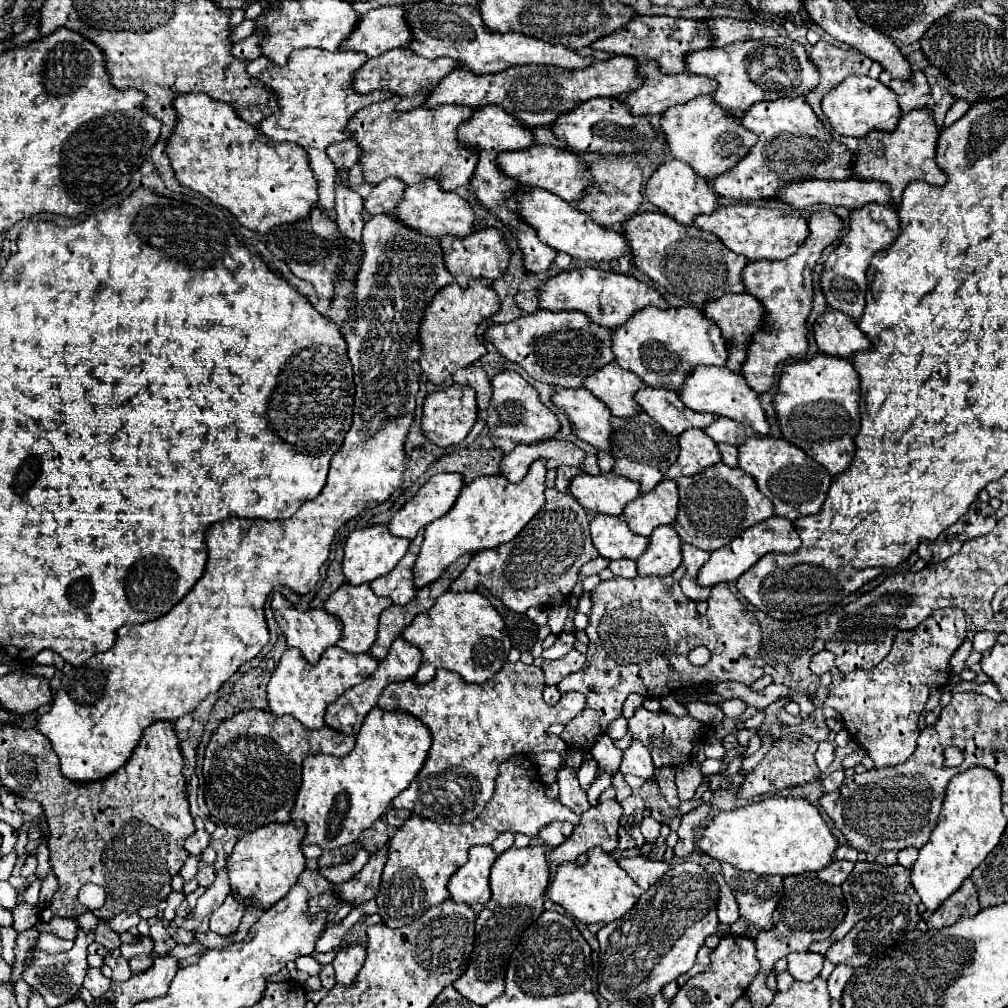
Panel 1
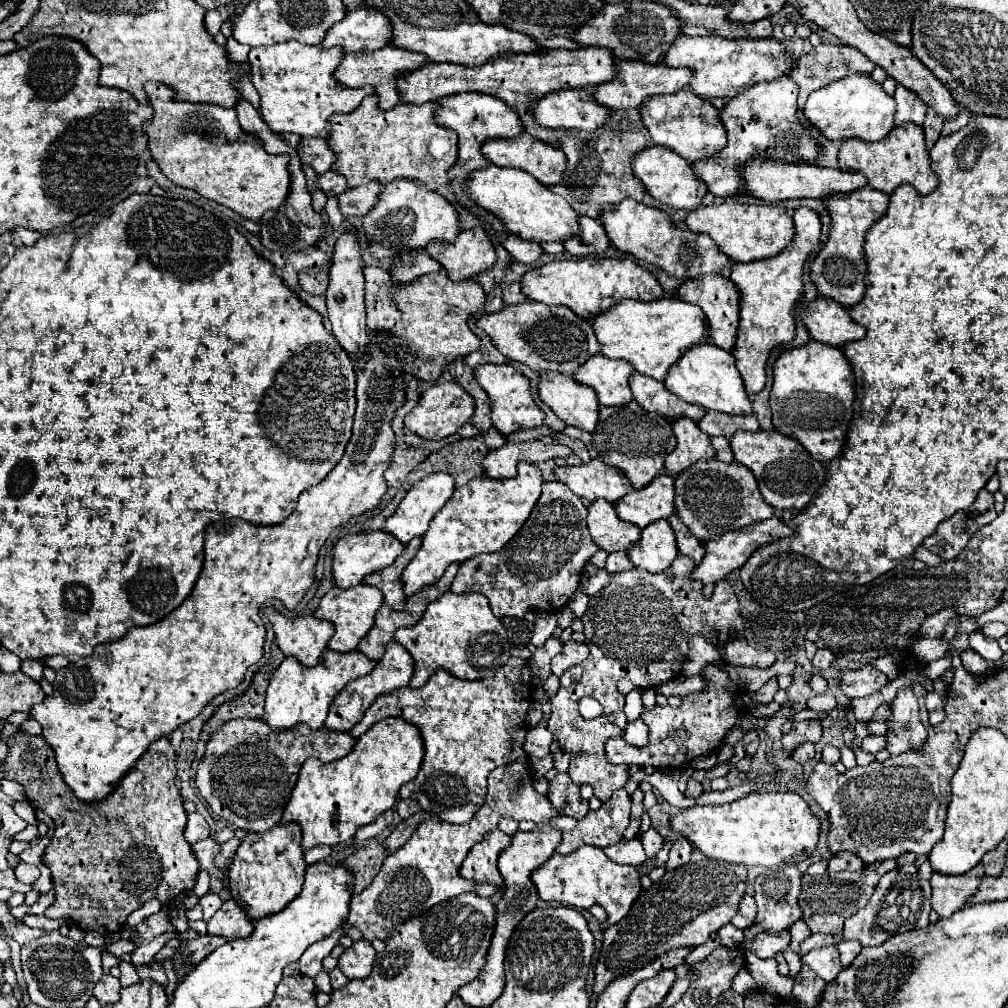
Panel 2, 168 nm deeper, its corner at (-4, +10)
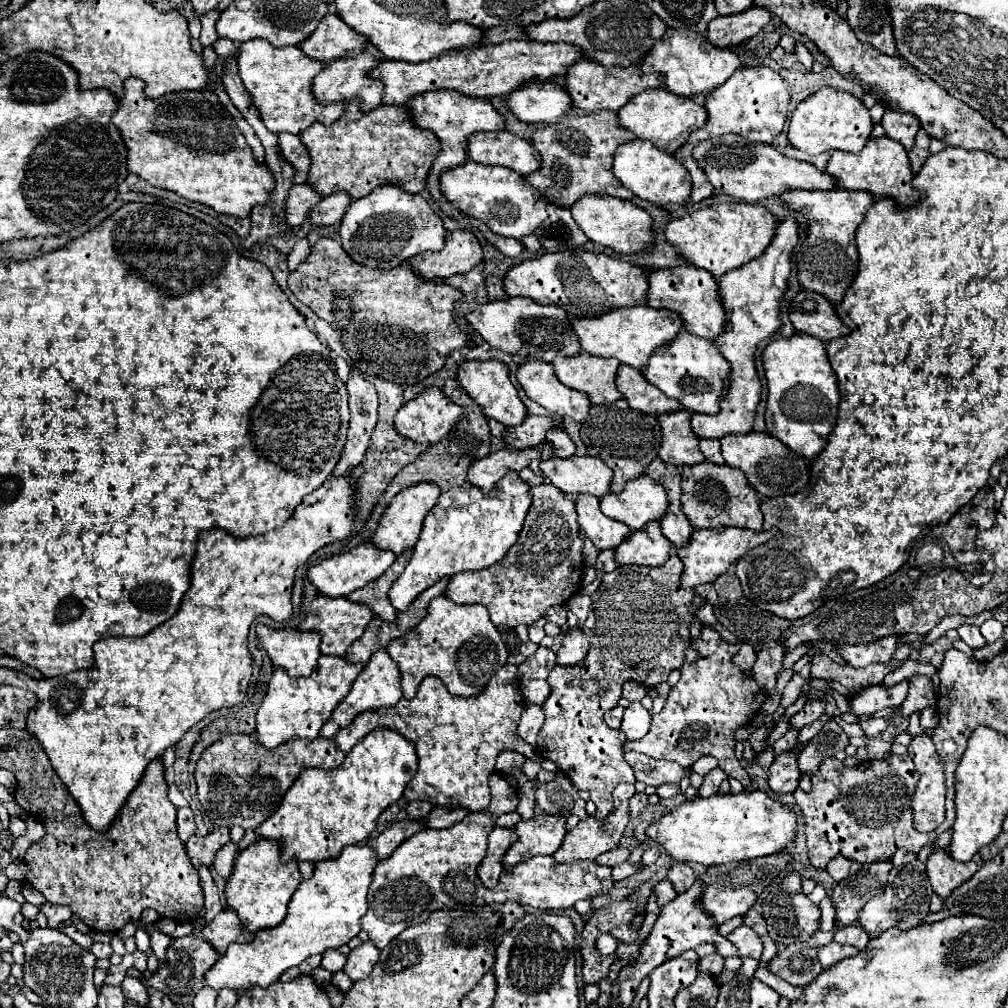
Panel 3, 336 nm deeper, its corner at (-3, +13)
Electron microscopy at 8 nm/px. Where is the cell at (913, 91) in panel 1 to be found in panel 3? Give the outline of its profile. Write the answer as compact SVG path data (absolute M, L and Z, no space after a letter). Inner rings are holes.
M885 108L881 126L885 128L885 134L897 142L901 142L905 148L913 148L915 134L919 130L919 120L917 116L909 112L901 112L895 108Z

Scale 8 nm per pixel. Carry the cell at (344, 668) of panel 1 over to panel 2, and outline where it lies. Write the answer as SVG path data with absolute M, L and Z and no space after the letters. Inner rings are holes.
M326 649L318 661L316 667L300 667L296 659L286 657L278 671L274 673L268 691L266 691L266 715L264 721L272 729L292 729L298 723L306 723L312 729L324 727L324 719L328 715L328 707L332 705L334 697L346 687L346 683L368 675L374 669L374 661L370 661L360 651L350 653L338 653L332 649Z

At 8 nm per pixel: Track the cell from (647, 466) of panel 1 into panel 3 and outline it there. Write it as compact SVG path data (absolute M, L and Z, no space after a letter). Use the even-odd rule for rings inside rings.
M617 400L613 404L591 406L587 422L581 426L581 440L587 446L587 454L599 456L611 470L613 482L611 492L623 492L625 484L645 472L645 468L657 458L661 448L661 426L651 414L629 408L627 400Z

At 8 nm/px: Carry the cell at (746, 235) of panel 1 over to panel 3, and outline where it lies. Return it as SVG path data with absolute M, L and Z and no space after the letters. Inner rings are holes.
M725 202L705 206L689 216L669 222L665 228L665 236L693 266L705 268L715 274L715 278L721 278L725 272L759 258L771 244L775 228L775 216L763 206L745 202Z

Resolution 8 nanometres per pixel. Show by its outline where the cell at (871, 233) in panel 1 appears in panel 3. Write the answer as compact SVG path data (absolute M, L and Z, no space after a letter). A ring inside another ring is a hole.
M795 190L781 196L791 210L799 210L809 224L807 240L797 250L797 270L803 288L827 296L833 304L841 302L857 276L857 244L855 232L865 218L865 212L875 202L871 192L835 190Z

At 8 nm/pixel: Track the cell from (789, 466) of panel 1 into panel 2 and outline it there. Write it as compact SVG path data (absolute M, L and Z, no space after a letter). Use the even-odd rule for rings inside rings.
M736 431L736 435L730 439L730 447L734 461L746 465L754 473L764 501L770 503L776 511L804 509L824 483L824 465L812 459L808 451L796 443L796 439L780 435L778 431Z

